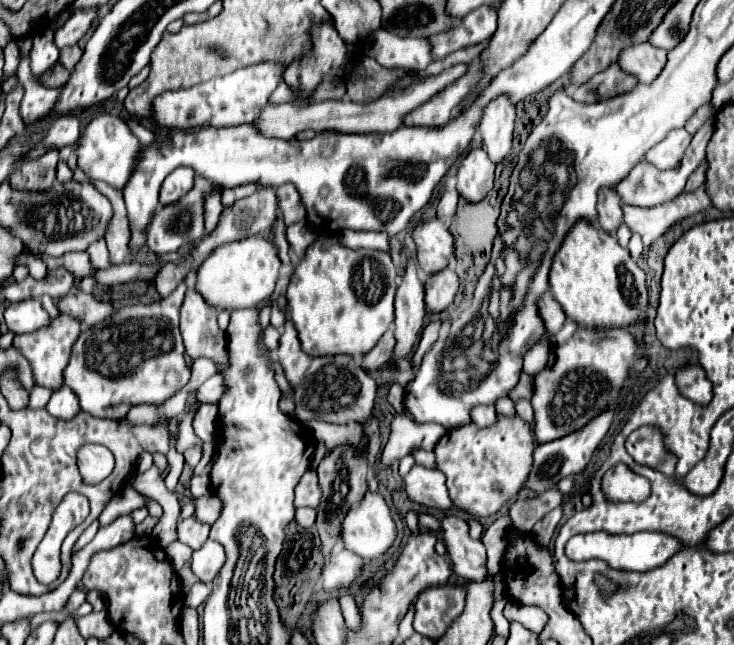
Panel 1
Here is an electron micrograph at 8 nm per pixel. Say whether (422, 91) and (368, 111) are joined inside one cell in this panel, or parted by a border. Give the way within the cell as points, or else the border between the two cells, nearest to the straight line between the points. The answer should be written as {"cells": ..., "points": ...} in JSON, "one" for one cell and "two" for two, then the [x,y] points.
{"cells":"one","points":[[395,105]]}

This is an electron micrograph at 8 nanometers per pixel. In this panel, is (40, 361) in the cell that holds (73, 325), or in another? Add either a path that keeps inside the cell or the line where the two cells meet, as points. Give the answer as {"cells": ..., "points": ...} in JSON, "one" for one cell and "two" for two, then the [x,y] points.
{"cells":"one","points":[[46,336]]}

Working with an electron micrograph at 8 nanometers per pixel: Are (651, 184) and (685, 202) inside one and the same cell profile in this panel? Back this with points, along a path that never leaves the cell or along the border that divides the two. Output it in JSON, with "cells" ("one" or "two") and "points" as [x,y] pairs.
{"cells":"two","points":[[622,203],[650,208],[664,204],[666,201],[674,200],[684,191]]}

